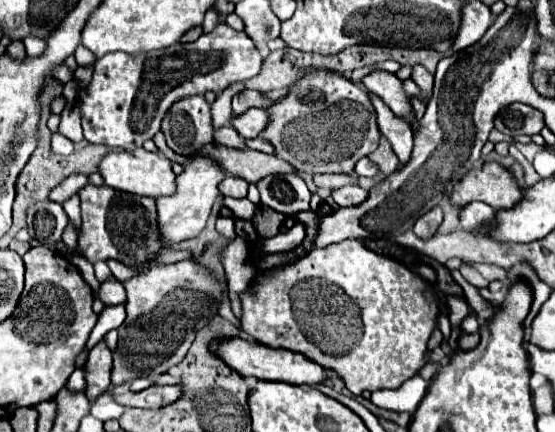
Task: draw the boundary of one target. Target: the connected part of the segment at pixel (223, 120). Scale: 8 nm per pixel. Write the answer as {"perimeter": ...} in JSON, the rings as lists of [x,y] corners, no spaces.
{"perimeter":[[[233,84],[225,92],[217,96],[217,100],[211,104],[211,118],[213,118],[213,130],[219,130],[221,126],[227,124],[231,118],[231,96],[235,92],[241,92],[245,86],[243,84]]]}

